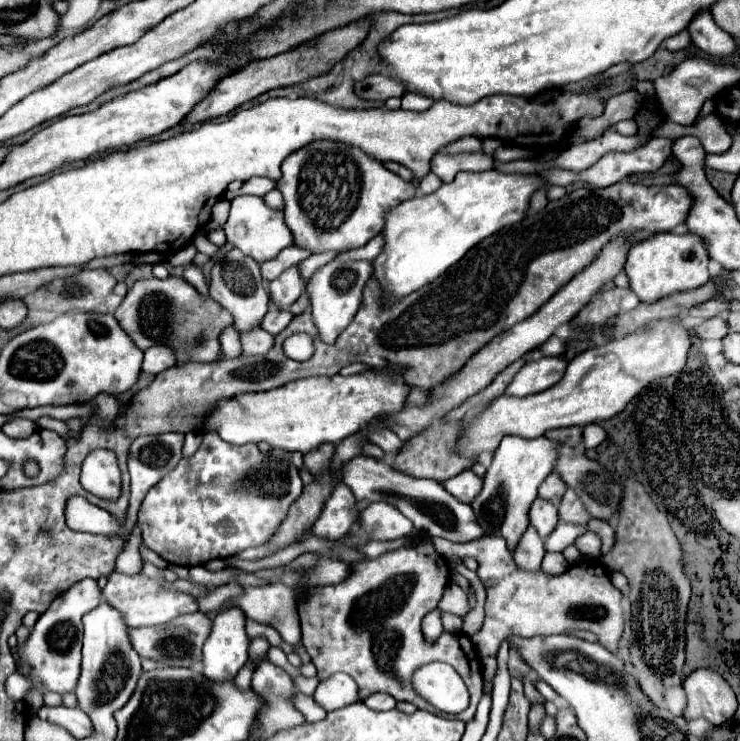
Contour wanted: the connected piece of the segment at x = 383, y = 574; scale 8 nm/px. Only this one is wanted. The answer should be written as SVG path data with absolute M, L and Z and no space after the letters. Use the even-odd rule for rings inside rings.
M421 538L375 560L353 564L351 576L341 584L317 588L315 596L301 602L297 610L303 646L317 668L319 680L345 672L357 682L359 700L365 700L375 692L387 692L395 700L413 702L421 710L445 716L445 712L439 712L413 690L411 678L417 668L429 662L447 662L459 672L471 694L467 710L447 716L463 722L473 720L483 696L483 674L475 644L463 632L443 632L437 642L429 644L421 632L421 620L437 608L449 576L451 570L447 560L435 552L429 538Z

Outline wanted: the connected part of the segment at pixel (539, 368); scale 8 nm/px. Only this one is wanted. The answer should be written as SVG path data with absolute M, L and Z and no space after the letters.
M543 356L537 360L529 360L515 374L515 378L507 386L505 394L515 396L515 398L539 394L539 392L551 388L553 384L557 384L563 378L565 368L567 368L567 362L563 358L555 358L555 356L551 356L551 358Z

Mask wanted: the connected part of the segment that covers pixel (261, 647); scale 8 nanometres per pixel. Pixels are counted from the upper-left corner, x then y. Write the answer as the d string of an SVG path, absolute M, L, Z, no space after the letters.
M253 638L251 640L249 660L253 662L253 666L257 666L259 662L263 662L267 658L267 650L269 650L269 642L265 638Z

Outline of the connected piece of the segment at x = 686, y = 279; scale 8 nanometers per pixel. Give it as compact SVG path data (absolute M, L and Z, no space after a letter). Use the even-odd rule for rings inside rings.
M665 232L665 234L655 234L653 238L631 246L625 264L625 274L629 278L629 288L637 294L637 298L645 304L651 304L675 292L693 290L707 284L711 280L707 262L709 256L699 236Z

